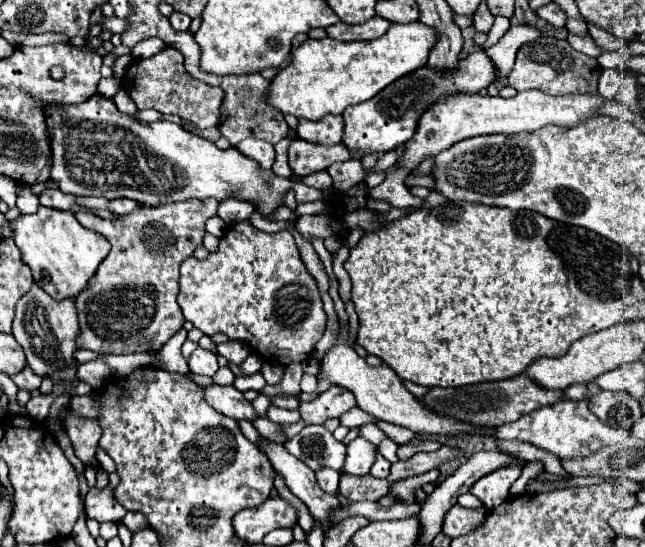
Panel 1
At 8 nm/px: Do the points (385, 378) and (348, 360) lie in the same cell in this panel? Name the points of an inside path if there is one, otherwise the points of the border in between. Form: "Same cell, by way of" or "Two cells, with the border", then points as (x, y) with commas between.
Same cell, by way of (366, 371)

